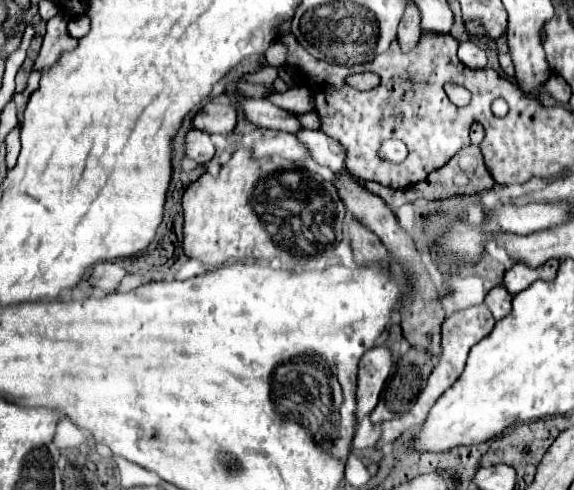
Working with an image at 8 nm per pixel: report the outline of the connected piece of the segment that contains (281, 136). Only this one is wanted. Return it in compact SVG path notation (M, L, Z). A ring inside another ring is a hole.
M264 130L264 140L260 144L254 144L252 152L254 158L280 156L292 162L304 162L310 156L310 152L306 152L306 146L300 144L294 134L276 130Z

